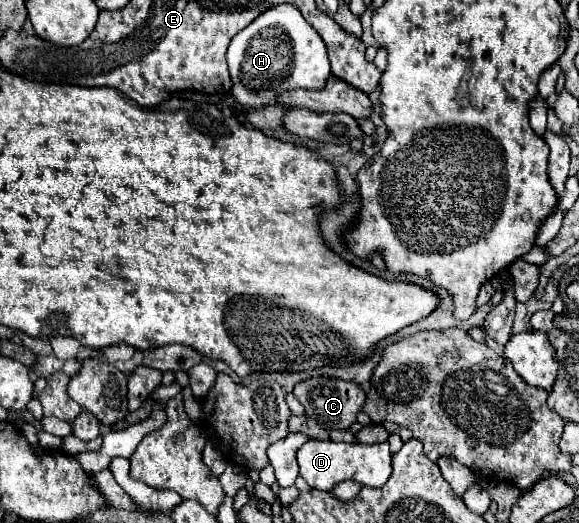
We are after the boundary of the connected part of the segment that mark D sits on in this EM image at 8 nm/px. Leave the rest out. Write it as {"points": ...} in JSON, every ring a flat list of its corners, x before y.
{"points":[[308,439,296,453,300,475,312,489,330,491,336,483,354,479,360,481,366,487,382,487,390,473,390,449,388,443,374,443,374,445,362,445,362,443,334,443,334,441,320,441,320,439]]}

